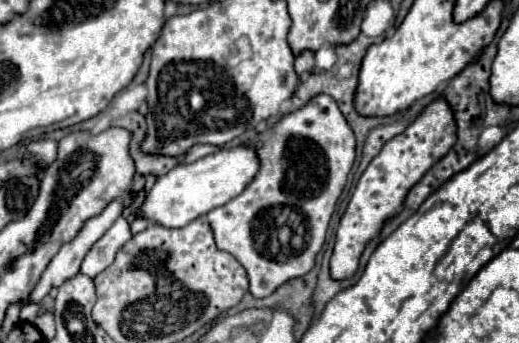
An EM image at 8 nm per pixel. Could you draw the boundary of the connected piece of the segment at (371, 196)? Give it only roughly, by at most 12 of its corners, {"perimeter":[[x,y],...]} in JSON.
{"perimeter":[[436,98],[368,164],[340,220],[330,274],[356,272],[406,192],[456,142]]}

